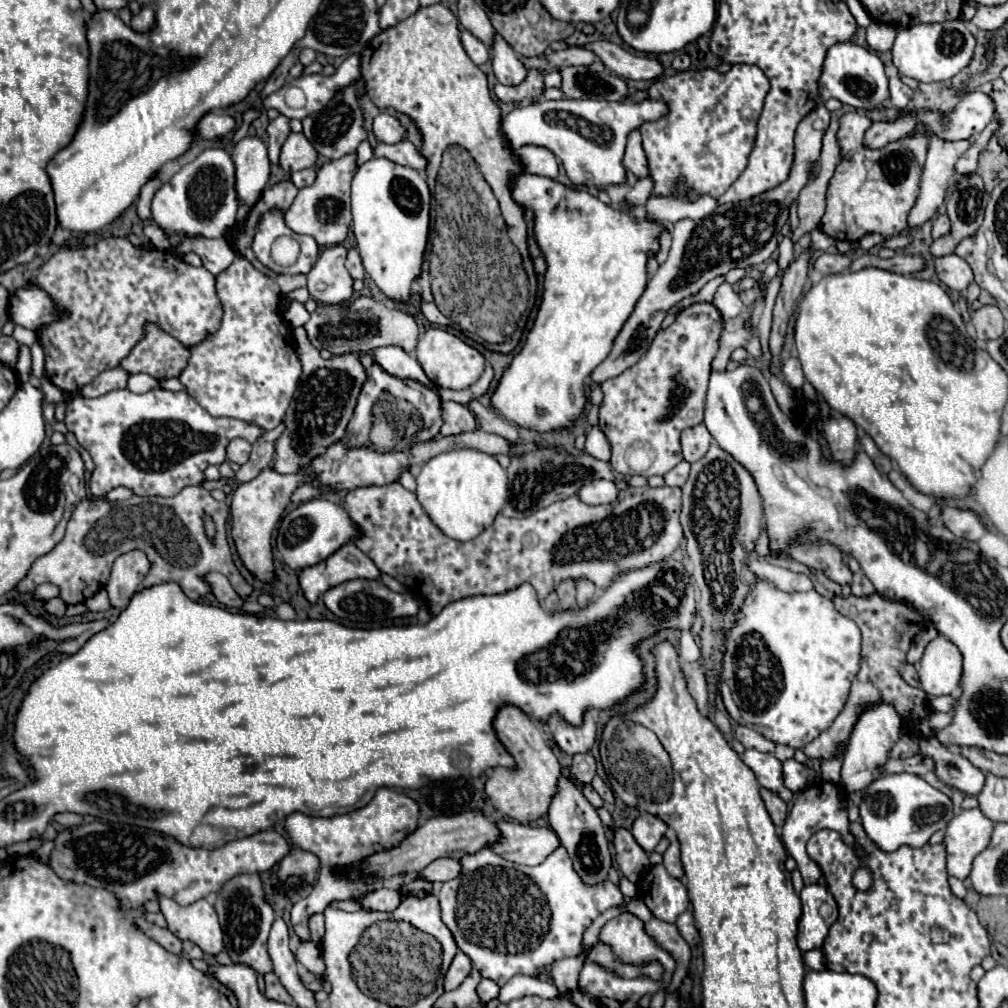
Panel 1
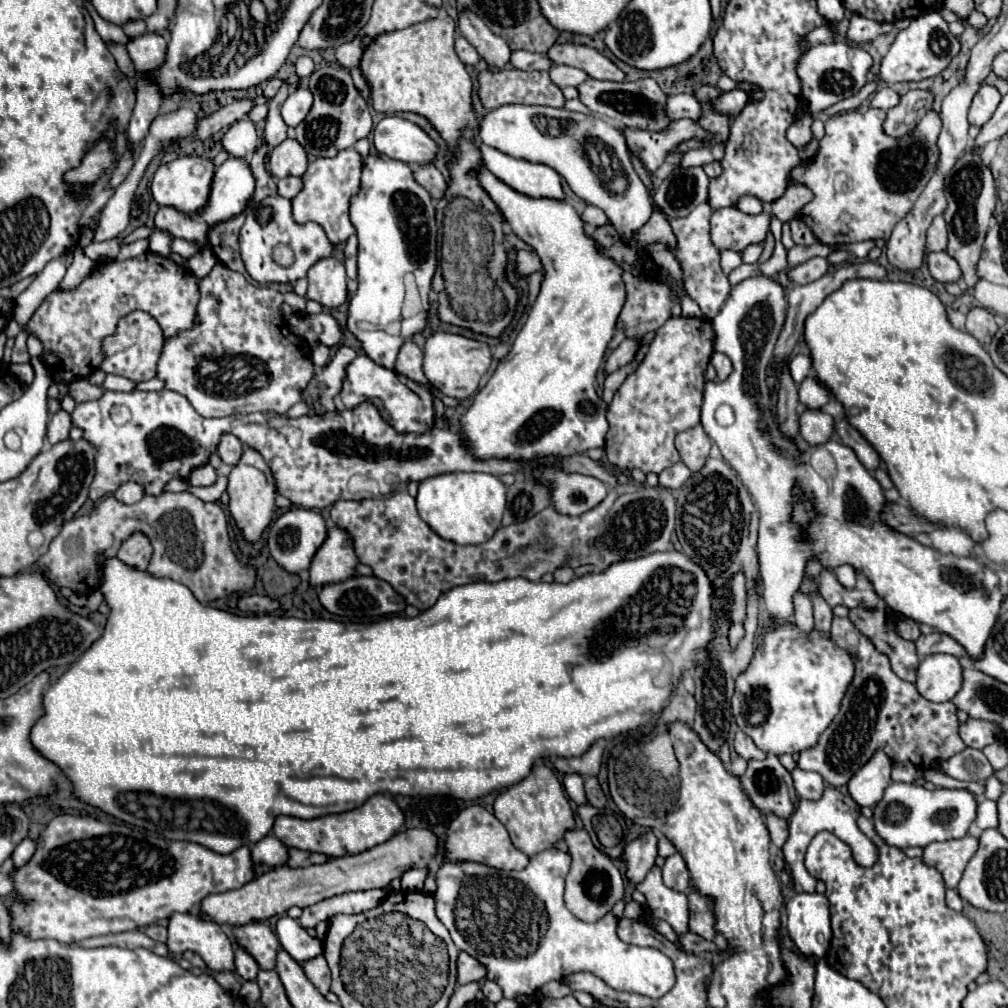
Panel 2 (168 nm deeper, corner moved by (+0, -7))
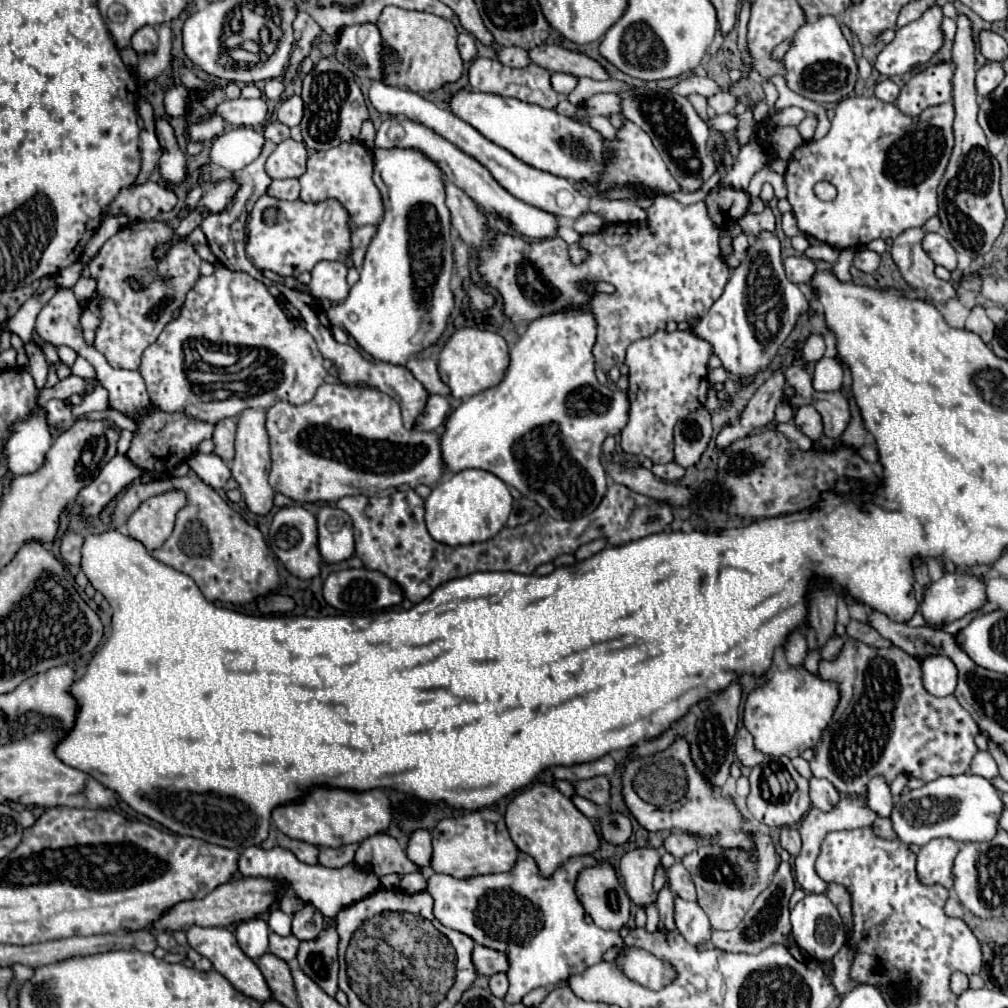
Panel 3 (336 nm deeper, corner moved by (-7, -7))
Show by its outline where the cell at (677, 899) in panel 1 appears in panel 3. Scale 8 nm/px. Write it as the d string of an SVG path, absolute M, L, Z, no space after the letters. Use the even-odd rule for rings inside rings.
M675 896L675 924L689 944L707 944L711 936L711 924L697 902Z

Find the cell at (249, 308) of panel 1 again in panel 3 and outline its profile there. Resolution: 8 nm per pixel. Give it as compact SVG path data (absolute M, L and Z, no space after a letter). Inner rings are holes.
M215 264L215 272L211 276L201 276L195 282L195 286L185 298L181 316L169 322L165 330L159 334L157 342L143 352L143 362L139 372L145 378L151 400L161 410L165 412L185 410L189 416L207 422L219 422L229 416L239 416L243 408L269 408L271 404L277 402L277 394L279 400L287 400L289 404L305 404L315 396L317 388L325 382L327 376L327 370L323 368L323 356L317 350L313 336L303 326L287 318L281 304L269 294L267 286L245 272L233 272L223 264ZM189 338L207 340L209 344L215 344L231 354L243 352L243 356L237 364L229 366L229 374L223 374L221 370L219 374L205 378L195 368L197 348L193 346L191 350Z

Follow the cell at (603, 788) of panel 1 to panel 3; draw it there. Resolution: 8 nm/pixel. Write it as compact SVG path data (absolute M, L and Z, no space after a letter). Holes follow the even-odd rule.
M597 776L591 780L579 780L575 782L575 790L579 796L595 804L609 804L609 780L605 776Z

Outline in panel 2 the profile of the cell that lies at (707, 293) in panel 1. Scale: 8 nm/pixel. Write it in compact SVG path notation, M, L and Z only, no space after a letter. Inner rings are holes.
M722 250L720 256L722 256L722 268L724 268L726 274L732 272L734 268L738 268L738 266L742 264L742 254L740 254L740 252L734 252L734 250Z

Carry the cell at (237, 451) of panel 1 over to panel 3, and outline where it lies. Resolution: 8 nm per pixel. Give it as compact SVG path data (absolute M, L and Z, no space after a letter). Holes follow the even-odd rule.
M223 418L215 426L215 434L213 434L215 454L225 462L233 460L235 456L235 428L237 428L235 418Z

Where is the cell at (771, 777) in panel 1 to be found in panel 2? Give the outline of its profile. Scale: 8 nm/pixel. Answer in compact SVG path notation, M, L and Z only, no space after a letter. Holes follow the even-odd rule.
M768 754L760 762L748 762L748 770L742 776L742 790L762 816L774 814L778 818L788 818L796 808L798 798L792 776L774 754Z

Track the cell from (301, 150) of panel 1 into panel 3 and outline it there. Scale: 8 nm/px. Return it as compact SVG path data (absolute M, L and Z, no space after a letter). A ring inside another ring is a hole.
M291 138L283 140L267 160L271 178L299 178L307 168L307 148Z

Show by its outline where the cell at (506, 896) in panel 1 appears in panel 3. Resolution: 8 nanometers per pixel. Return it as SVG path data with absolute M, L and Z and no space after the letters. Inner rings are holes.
M519 854L517 864L513 870L503 872L503 874L487 874L487 876L471 876L471 878L453 878L447 874L431 874L427 882L427 892L435 900L433 914L435 918L457 932L467 934L475 944L481 944L485 948L495 948L497 952L503 952L509 960L509 970L507 970L507 980L509 980L509 992L505 994L507 1004L519 1004L525 994L539 986L553 988L561 980L569 980L571 976L585 972L587 968L603 962L603 956L607 950L617 948L617 964L623 968L623 974L629 980L635 980L637 984L643 984L645 988L659 990L671 984L677 978L677 970L667 964L665 960L659 960L655 954L641 950L641 948L627 948L623 944L623 938L619 932L611 930L601 930L595 924L585 922L585 910L579 904L575 896L575 878L585 866L593 866L597 860L593 856L573 856L571 860L563 862L549 878L543 878L539 874L539 868L535 860L529 854Z

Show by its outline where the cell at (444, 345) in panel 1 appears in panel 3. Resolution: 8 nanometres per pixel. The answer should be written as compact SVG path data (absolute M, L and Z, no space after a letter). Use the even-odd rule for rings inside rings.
M461 328L453 332L443 350L439 352L439 374L441 380L449 386L453 398L471 398L491 386L495 386L509 364L509 352L505 340L489 330L479 328Z

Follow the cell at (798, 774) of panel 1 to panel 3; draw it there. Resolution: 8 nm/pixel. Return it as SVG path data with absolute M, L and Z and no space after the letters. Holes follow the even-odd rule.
M815 776L809 780L809 796L813 806L825 812L831 810L839 800L839 792L835 790L835 786L829 780L815 778Z

